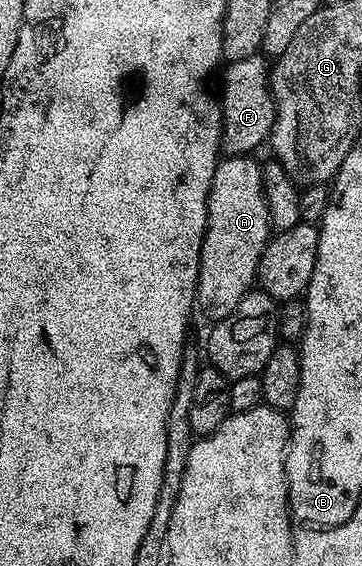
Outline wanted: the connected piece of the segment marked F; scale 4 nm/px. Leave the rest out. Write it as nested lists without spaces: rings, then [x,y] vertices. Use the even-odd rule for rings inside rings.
[[[264,54],[234,59],[224,68],[225,84],[219,94],[221,109],[221,151],[226,156],[252,156],[260,143],[264,144],[273,131],[275,109],[271,90],[271,63]]]

